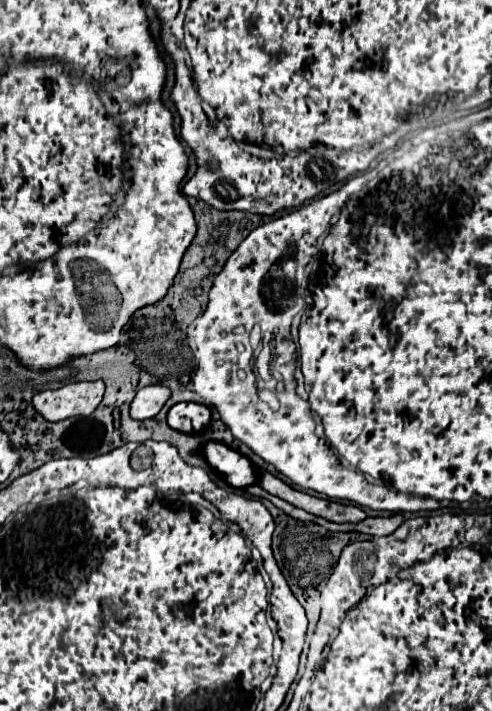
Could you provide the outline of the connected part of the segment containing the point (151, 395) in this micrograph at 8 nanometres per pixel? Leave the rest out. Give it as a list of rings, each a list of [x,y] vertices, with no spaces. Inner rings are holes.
[[[154,384],[154,386],[144,386],[142,390],[138,390],[132,406],[130,406],[130,416],[134,420],[148,420],[154,418],[162,406],[166,404],[166,400],[170,398],[170,390],[162,384]]]

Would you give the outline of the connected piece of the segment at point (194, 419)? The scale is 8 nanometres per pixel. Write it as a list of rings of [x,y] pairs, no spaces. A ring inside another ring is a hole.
[[[180,402],[174,404],[168,412],[168,424],[170,428],[196,436],[202,434],[210,428],[210,408],[204,404],[194,404],[194,402]]]

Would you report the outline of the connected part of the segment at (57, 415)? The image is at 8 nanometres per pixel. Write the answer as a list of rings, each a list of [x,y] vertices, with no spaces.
[[[72,382],[56,390],[38,392],[32,398],[36,412],[48,422],[60,422],[70,416],[90,416],[104,396],[104,382]]]

